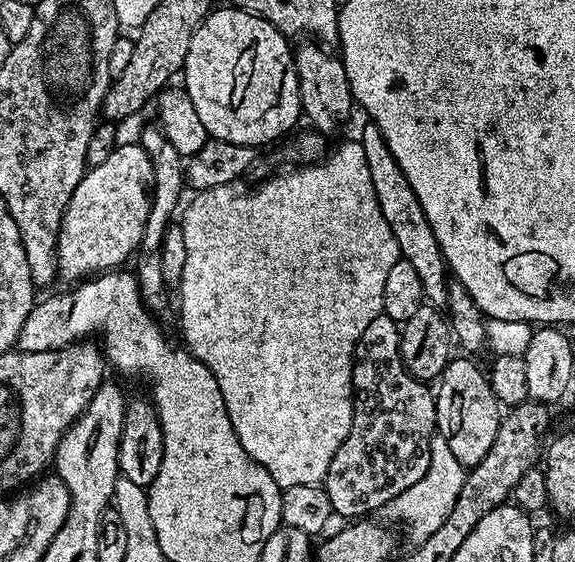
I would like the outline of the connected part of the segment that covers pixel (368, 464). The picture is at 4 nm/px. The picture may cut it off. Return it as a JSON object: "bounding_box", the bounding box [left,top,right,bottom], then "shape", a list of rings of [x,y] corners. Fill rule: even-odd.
{"bounding_box":[324,314,437,521],"shape":[[[380,314],[376,321],[368,324],[368,329],[360,333],[360,341],[354,350],[354,412],[352,425],[348,429],[348,437],[336,449],[336,457],[332,457],[332,465],[328,465],[328,473],[324,486],[328,493],[328,501],[332,501],[335,516],[343,520],[354,521],[366,517],[369,511],[381,512],[393,499],[400,497],[404,489],[412,489],[424,473],[428,473],[430,464],[430,440],[434,438],[437,428],[437,405],[435,392],[430,391],[425,382],[411,375],[404,365],[400,353],[402,340],[401,326],[392,321],[392,317]]]}

